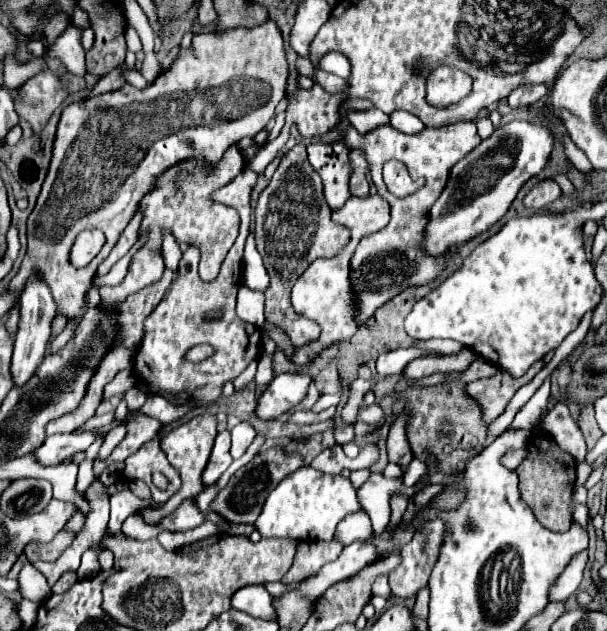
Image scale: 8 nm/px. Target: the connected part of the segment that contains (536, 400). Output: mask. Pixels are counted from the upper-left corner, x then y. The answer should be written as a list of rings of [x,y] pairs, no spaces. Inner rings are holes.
[[[551,375],[537,389],[537,393],[519,409],[519,413],[515,415],[515,419],[513,419],[513,423],[509,427],[527,429],[527,431],[531,431],[533,427],[539,427],[543,417],[545,417],[545,413],[547,413],[549,395],[551,395]]]

